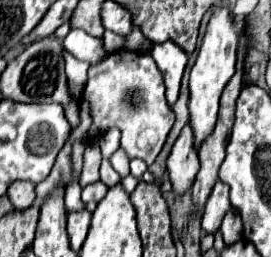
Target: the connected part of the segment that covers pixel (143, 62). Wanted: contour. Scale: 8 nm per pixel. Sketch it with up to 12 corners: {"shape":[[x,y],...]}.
{"shape":[[147,52],[89,68],[81,124],[37,184],[71,180],[71,144],[121,130],[129,158],[155,162],[175,122]]}

